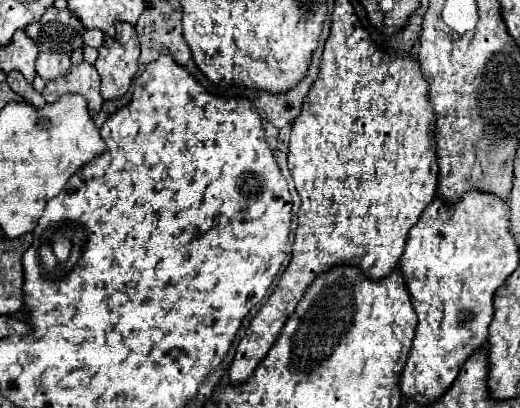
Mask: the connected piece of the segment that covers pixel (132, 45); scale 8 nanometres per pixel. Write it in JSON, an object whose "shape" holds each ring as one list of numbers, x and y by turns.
{"shape":[[116,22,116,36,104,38,104,44,98,48,98,60,94,62,102,78,102,98,114,100,128,92,132,78,138,70,140,42,136,30,128,22]]}

